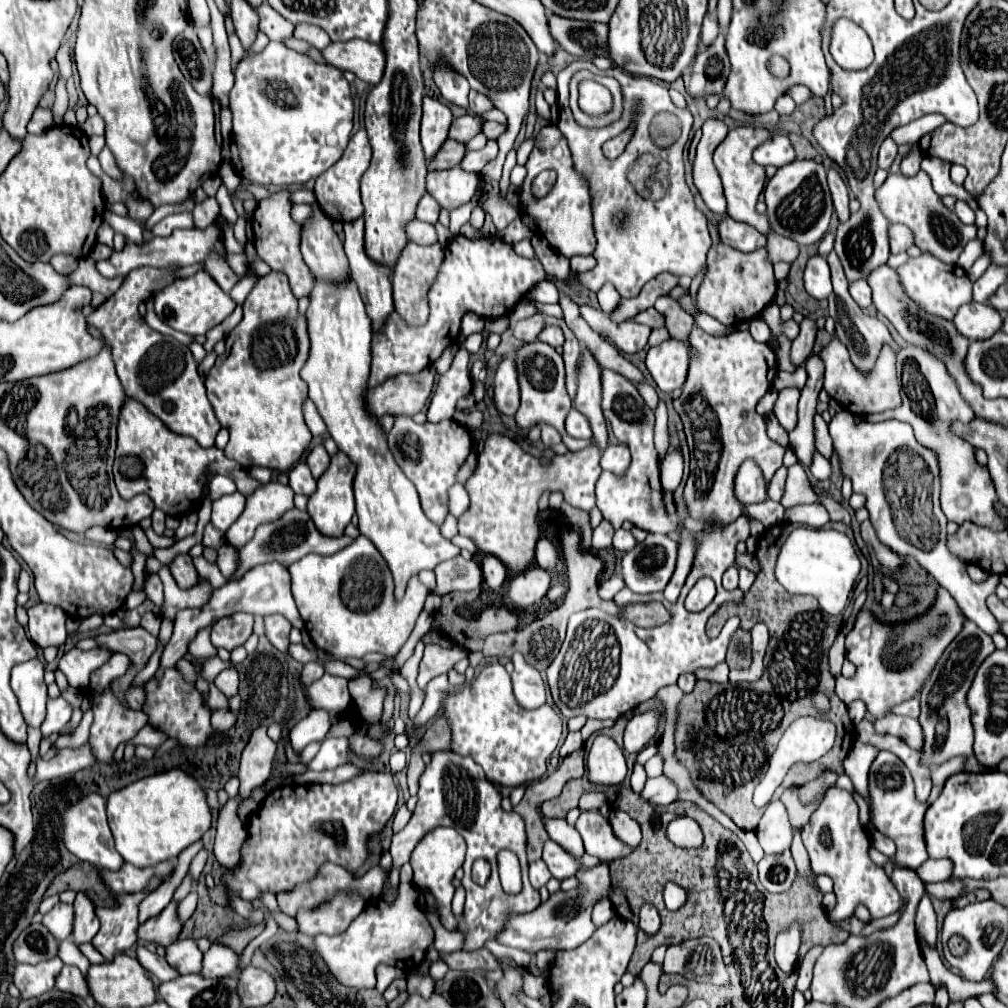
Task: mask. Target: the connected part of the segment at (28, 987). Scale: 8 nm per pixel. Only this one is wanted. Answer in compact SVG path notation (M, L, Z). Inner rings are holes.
M59 957L37 963L37 965L17 965L13 983L21 991L23 999L39 997L51 989L55 989L55 979L63 969L63 961Z

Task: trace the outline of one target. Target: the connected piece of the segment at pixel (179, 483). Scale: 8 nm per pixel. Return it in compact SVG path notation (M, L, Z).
M127 399L123 403L123 411L119 413L117 423L117 453L113 465L115 485L123 499L145 493L153 499L157 509L165 511L167 515L181 517L197 507L209 469L215 475L221 473L231 477L243 495L251 495L261 485L249 477L249 473L243 471L239 463L227 459L223 451L215 447L203 449L195 443L195 439L173 433L161 419L155 419L155 415L151 415L143 403L135 403L135 399Z

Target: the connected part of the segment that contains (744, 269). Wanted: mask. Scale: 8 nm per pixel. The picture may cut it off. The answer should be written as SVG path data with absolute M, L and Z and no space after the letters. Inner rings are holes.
M719 243L711 247L707 255L707 265L709 265L709 271L705 275L705 281L699 287L697 305L707 315L715 317L717 321L725 325L737 325L741 321L759 317L761 311L767 307L767 303L773 301L777 293L777 279L773 277L773 263L767 259L765 249L743 253L743 251L735 251L733 247Z

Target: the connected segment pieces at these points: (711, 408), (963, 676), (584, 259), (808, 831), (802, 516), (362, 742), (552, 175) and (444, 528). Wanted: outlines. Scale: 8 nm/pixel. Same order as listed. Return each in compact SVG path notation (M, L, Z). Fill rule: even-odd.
M693 325L687 345L691 355L689 373L687 373L687 381L683 385L681 397L673 401L675 411L681 415L681 421L685 425L685 435L691 449L691 473L685 485L685 503L693 519L731 523L743 515L743 505L739 503L739 499L735 499L735 493L733 493L735 471L739 471L741 463L747 459L755 459L765 479L771 479L773 473L783 465L781 459L783 459L785 447L781 449L779 443L767 437L765 417L759 415L755 409L759 399L771 389L771 375L773 371L777 371L777 359L771 345L753 341L749 331L735 331L727 337L711 337L697 325Z
M971 621L965 623L963 631L955 637L955 641L945 649L941 655L935 671L931 673L929 681L925 683L921 691L921 709L931 709L931 725L945 725L945 735L951 739L951 745L963 745L965 755L969 759L973 757L973 725L971 725L971 711L967 707L967 691L971 689L971 679L975 679L975 671L987 659L993 651L995 645L991 637ZM963 705L963 709L959 707Z
M577 255L577 257L571 257L571 269L573 269L573 273L585 273L591 267L595 267L595 257L593 255Z
M831 787L819 809L811 815L809 823L801 829L801 835L809 851L813 871L829 875L835 883L837 905L829 915L831 919L839 921L853 917L857 905L865 905L871 911L873 919L891 915L903 907L903 899L887 877L885 869L875 865L869 857L871 839L859 821L859 807L849 791Z
M803 504L785 510L784 522L820 528L830 521L830 515L821 504Z
M357 733L349 737L349 745L351 745L351 751L359 757L377 757L383 751L383 747L378 741L369 738L367 735L357 735Z
M546 170L543 173L539 173L533 181L533 195L535 197L543 197L547 195L547 191L552 189L555 181L557 179L557 174L553 170Z
M447 515L445 523L441 525L441 533L443 533L447 539L453 539L453 537L459 533L459 531L457 531L457 517Z

